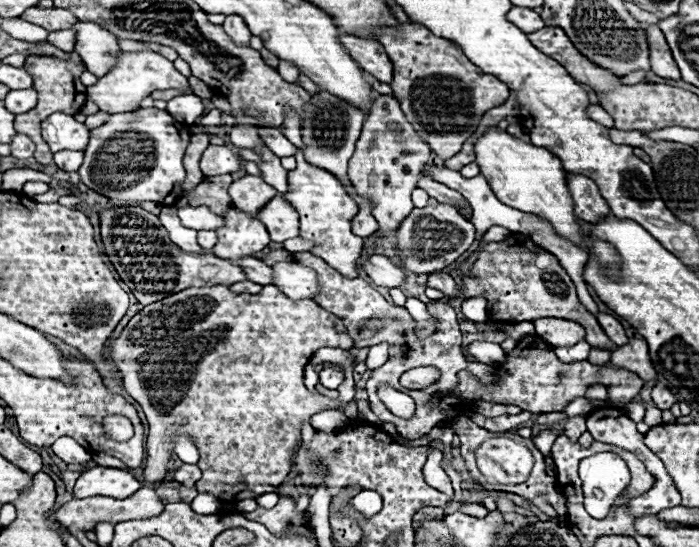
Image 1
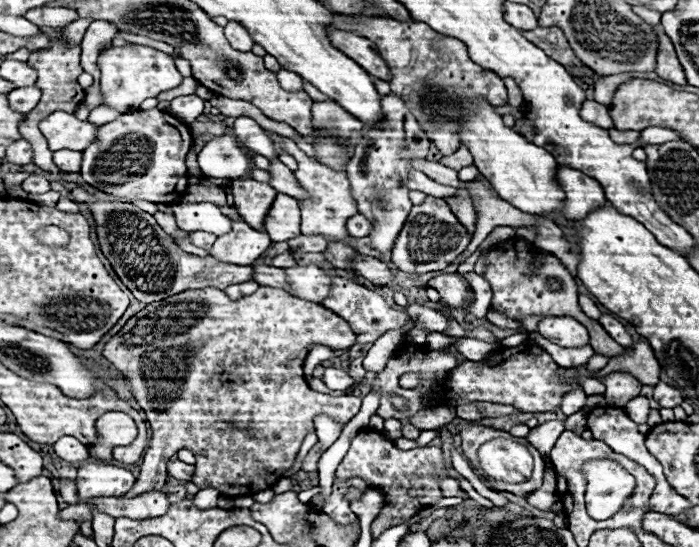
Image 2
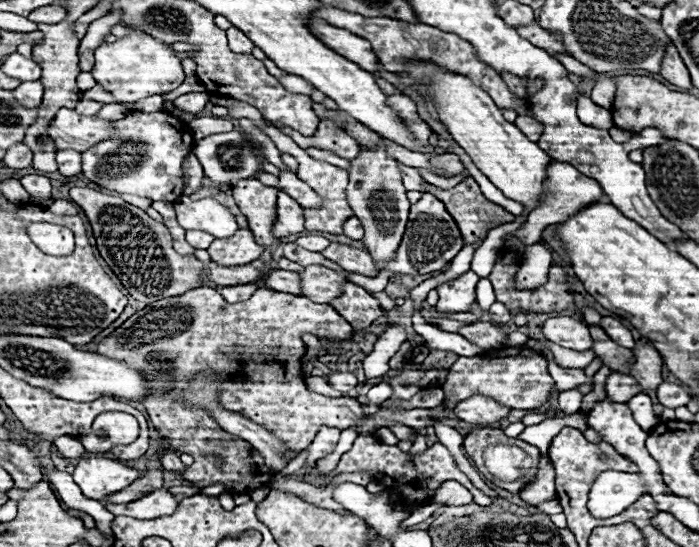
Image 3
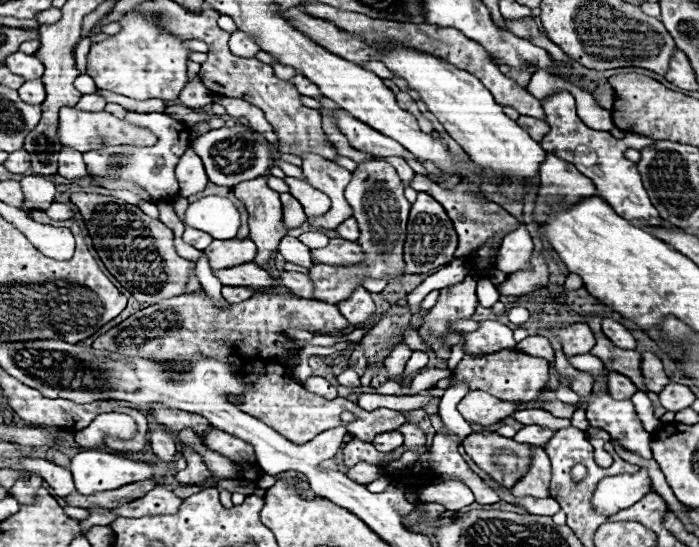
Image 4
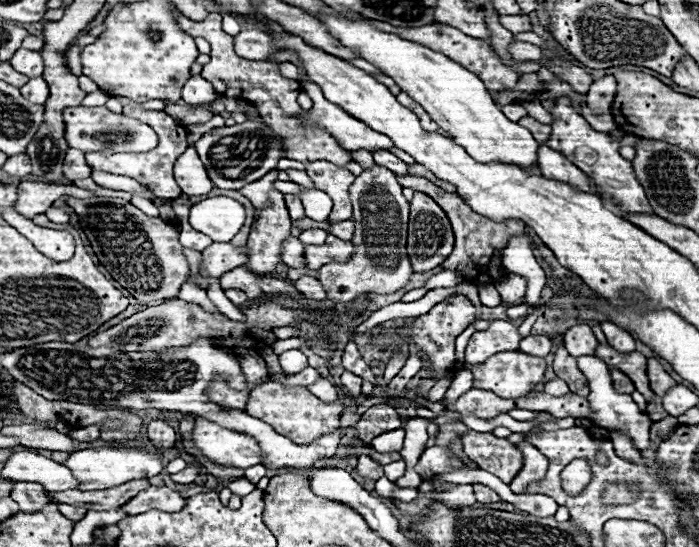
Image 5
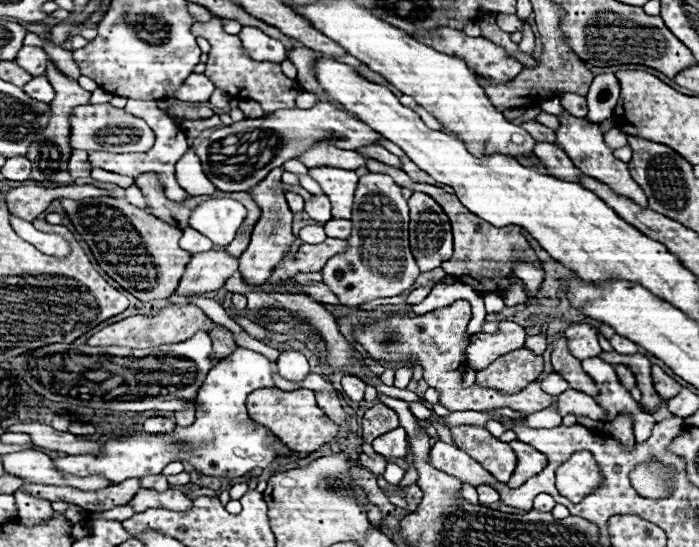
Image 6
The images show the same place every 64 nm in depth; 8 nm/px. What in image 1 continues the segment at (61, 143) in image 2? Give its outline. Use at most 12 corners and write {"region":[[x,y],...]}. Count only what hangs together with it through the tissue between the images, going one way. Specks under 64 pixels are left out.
{"region":[[54,112],[42,122],[52,152],[84,150],[90,130]]}

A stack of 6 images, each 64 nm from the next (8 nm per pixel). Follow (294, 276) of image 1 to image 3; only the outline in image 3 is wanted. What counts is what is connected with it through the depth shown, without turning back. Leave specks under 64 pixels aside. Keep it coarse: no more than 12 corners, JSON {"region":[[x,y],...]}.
{"region":[[318,264],[298,276],[302,296],[328,304],[340,296],[342,274]]}

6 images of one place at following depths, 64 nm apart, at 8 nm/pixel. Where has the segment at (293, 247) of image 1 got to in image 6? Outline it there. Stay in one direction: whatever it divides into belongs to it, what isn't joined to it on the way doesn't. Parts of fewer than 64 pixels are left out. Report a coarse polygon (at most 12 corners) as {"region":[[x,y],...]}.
{"region":[[306,226],[298,238],[318,244],[326,238],[322,226]]}

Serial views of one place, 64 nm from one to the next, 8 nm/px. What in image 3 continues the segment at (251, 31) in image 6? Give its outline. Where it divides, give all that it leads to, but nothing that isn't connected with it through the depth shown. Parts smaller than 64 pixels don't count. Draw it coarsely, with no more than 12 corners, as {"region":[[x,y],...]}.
{"region":[[228,28],[228,44],[236,54],[250,54],[254,44],[238,30]]}

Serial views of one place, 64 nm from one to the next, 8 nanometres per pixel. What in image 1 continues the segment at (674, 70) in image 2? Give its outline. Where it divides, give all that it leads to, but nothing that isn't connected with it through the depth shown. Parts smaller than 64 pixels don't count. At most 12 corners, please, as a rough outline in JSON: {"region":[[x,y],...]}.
{"region":[[658,24],[646,26],[650,68],[662,78],[680,80]]}

